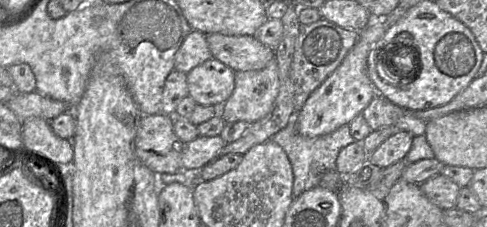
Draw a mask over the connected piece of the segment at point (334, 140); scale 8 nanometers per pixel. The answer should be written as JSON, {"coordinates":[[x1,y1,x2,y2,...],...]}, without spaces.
{"coordinates":[[295,119,291,120,285,128,273,135,271,140,283,148,291,163,293,171,292,194,294,198,300,196,305,191,319,186,325,171,337,170,336,160,339,152,355,141,348,125,343,125,335,131,322,136,303,136,297,129]]}

